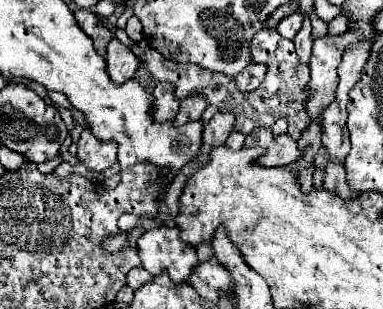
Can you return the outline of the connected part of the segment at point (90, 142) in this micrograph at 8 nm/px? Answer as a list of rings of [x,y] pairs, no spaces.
[[[84,129],[78,141],[78,159],[90,169],[102,173],[104,169],[112,167],[116,163],[116,143],[102,143],[96,141],[96,137],[90,133],[90,129]]]

